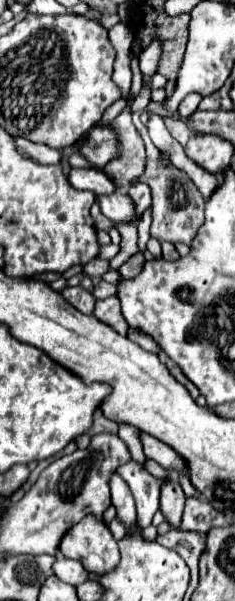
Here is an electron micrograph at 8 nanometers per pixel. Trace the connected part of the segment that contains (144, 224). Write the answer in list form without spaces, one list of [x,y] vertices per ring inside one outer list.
[[[151,207],[148,208],[141,220],[137,223],[137,229],[138,229],[138,246],[141,252],[146,250],[146,244],[148,240],[151,238],[150,236],[150,226],[152,223],[152,218],[151,218]]]

